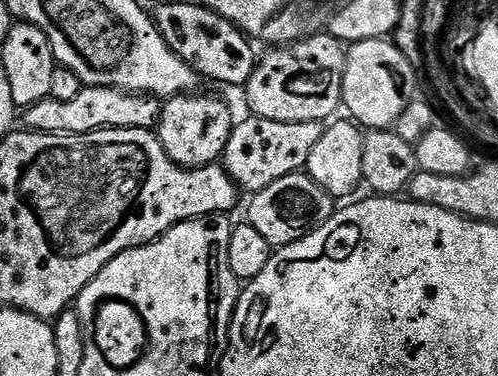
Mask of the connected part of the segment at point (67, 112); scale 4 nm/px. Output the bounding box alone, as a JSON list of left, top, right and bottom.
[23,87,161,133]

